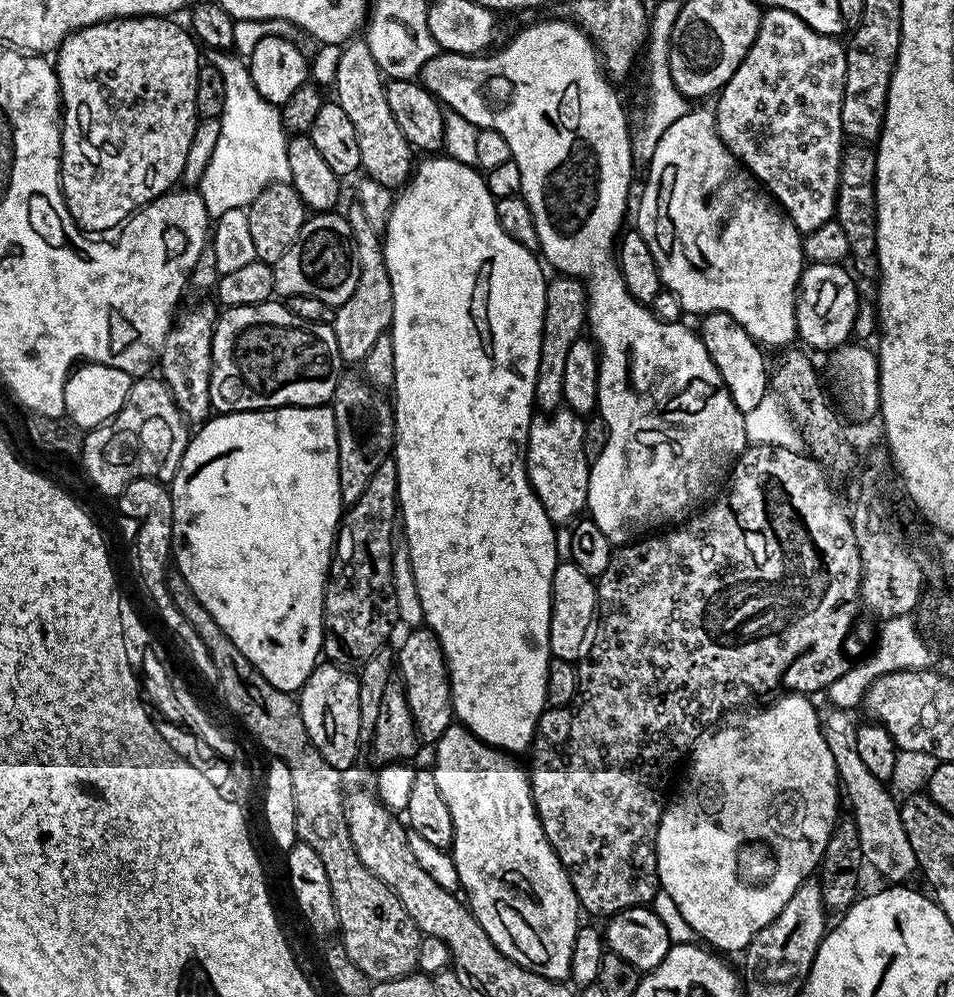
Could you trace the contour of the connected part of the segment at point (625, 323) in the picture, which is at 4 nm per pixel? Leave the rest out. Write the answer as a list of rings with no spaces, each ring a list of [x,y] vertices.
[[[567,19],[564,20],[544,20],[541,24],[532,24],[529,28],[522,29],[505,48],[498,49],[493,56],[488,56],[489,54],[463,56],[460,52],[441,51],[430,62],[426,62],[418,80],[426,91],[432,93],[440,101],[447,111],[462,114],[462,118],[466,118],[466,122],[474,122],[476,128],[498,130],[498,134],[502,134],[502,138],[506,138],[506,146],[510,146],[511,159],[518,162],[518,170],[522,173],[520,195],[530,206],[530,214],[534,214],[534,226],[538,230],[538,242],[540,243],[539,255],[545,261],[548,259],[556,267],[557,273],[583,280],[588,289],[587,327],[590,329],[591,339],[600,354],[598,414],[608,427],[608,441],[606,442],[606,450],[602,450],[599,458],[591,461],[590,464],[586,512],[598,526],[598,530],[602,530],[602,534],[606,534],[608,541],[614,546],[619,546],[631,544],[637,538],[643,538],[665,526],[672,526],[677,522],[687,520],[721,487],[722,481],[729,475],[732,465],[736,463],[744,449],[749,447],[749,442],[746,438],[744,413],[738,410],[738,406],[734,406],[734,402],[730,398],[730,390],[722,382],[722,374],[718,374],[718,366],[714,366],[714,362],[710,358],[706,346],[700,341],[699,335],[693,329],[691,332],[686,326],[687,323],[684,322],[663,324],[653,314],[649,305],[640,304],[630,294],[630,290],[626,290],[626,282],[622,278],[617,257],[614,255],[614,241],[621,235],[622,229],[625,227],[625,225],[623,226],[624,211],[628,208],[628,187],[632,184],[632,140],[628,137],[628,116],[624,113],[623,106],[620,105],[619,94],[612,89],[615,87],[610,83],[600,63],[595,44],[575,24]]]

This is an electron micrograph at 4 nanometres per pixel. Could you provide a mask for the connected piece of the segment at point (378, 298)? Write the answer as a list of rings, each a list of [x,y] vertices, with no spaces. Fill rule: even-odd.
[[[352,206],[346,212],[352,233],[356,239],[358,254],[358,286],[354,294],[346,298],[334,312],[331,326],[334,338],[338,338],[338,354],[345,365],[359,365],[370,354],[370,346],[383,332],[389,331],[394,318],[394,290],[390,286],[390,274],[384,261],[384,245],[381,233],[370,226],[369,219],[359,206]]]

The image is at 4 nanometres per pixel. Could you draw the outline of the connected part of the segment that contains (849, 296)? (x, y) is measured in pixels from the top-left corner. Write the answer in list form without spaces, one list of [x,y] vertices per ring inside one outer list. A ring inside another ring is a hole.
[[[808,264],[800,275],[796,294],[796,335],[799,343],[809,344],[804,346],[817,348],[821,354],[849,343],[851,336],[848,335],[856,324],[857,281],[845,268],[840,264]]]

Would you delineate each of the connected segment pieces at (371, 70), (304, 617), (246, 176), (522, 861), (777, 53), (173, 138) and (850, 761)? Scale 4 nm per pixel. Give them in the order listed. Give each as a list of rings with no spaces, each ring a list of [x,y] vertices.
[[[353,38],[339,52],[334,100],[342,106],[342,110],[346,110],[346,114],[350,114],[350,122],[354,122],[361,169],[368,178],[382,186],[391,190],[399,189],[414,171],[414,149],[408,143],[406,134],[398,130],[398,122],[394,122],[394,114],[390,112],[390,102],[386,102],[386,77],[374,62],[367,39]]]
[[[331,407],[315,408],[263,408],[261,412],[226,412],[213,415],[203,421],[200,428],[191,433],[182,462],[176,476],[170,481],[170,493],[173,502],[172,553],[174,568],[198,594],[198,602],[214,614],[214,622],[226,630],[226,634],[242,650],[248,659],[274,686],[283,692],[299,693],[312,669],[322,656],[324,647],[324,585],[328,578],[328,569],[332,563],[332,554],[336,543],[336,533],[342,523],[342,501],[340,499],[340,479],[338,478],[338,438],[336,437],[336,419]]]
[[[221,55],[215,65],[224,83],[224,109],[218,118],[218,146],[214,146],[214,154],[198,185],[202,202],[212,218],[226,214],[226,210],[247,209],[266,186],[287,181],[292,175],[286,158],[289,137],[280,120],[279,107],[258,94],[258,86],[254,86],[254,78],[250,78],[247,63],[239,55]]]
[[[454,722],[449,728],[442,730],[442,734],[434,741],[434,748],[436,748],[436,761],[431,761],[430,767],[434,774],[434,782],[438,786],[438,794],[442,794],[446,806],[450,806],[450,818],[454,818],[454,838],[452,839],[450,855],[458,870],[460,888],[466,897],[468,907],[475,914],[482,930],[486,930],[486,934],[490,934],[490,942],[494,942],[494,946],[498,946],[498,950],[502,950],[502,954],[506,954],[506,958],[510,958],[518,966],[522,966],[547,980],[567,981],[570,977],[570,954],[574,950],[574,938],[578,927],[576,915],[581,915],[582,909],[580,903],[576,901],[574,886],[570,882],[566,870],[560,865],[560,859],[556,857],[556,851],[552,849],[550,842],[544,837],[540,816],[536,812],[536,805],[532,803],[532,785],[529,773],[525,769],[523,772],[512,761],[515,759],[509,753],[501,752],[494,745],[482,742],[467,726],[459,722]]]
[[[768,8],[767,11],[761,15],[760,18],[760,33],[754,38],[754,42],[750,46],[750,50],[746,54],[746,58],[738,66],[738,70],[734,70],[734,74],[730,78],[730,82],[726,82],[724,87],[720,89],[718,95],[715,97],[716,104],[714,103],[714,111],[716,113],[716,133],[722,138],[722,142],[725,146],[731,150],[734,155],[740,159],[740,163],[756,177],[757,181],[766,189],[769,196],[776,201],[784,210],[784,215],[790,217],[794,222],[794,226],[798,229],[801,234],[807,234],[818,230],[818,226],[825,224],[827,220],[833,219],[836,215],[836,191],[838,190],[838,182],[840,181],[840,154],[846,147],[846,137],[844,135],[844,123],[842,122],[842,102],[844,101],[844,79],[846,78],[846,48],[843,43],[834,36],[823,36],[818,34],[814,30],[810,30],[810,26],[806,26],[806,22],[802,22],[802,18],[798,18],[794,14],[790,14],[786,10],[781,8]]]
[[[138,16],[122,20],[104,20],[71,32],[54,53],[56,80],[60,84],[62,127],[60,130],[60,190],[72,221],[85,233],[104,234],[107,228],[119,229],[134,212],[140,211],[164,193],[173,191],[181,183],[186,166],[186,154],[190,154],[190,142],[198,123],[196,111],[196,83],[200,77],[201,49],[187,27],[179,28],[175,19],[163,16]]]
[[[825,725],[823,729],[830,754],[834,754],[836,775],[846,793],[846,804],[852,807],[851,819],[858,826],[858,842],[862,842],[865,865],[869,869],[872,867],[878,875],[885,876],[888,879],[885,881],[908,882],[912,875],[917,875],[918,869],[914,850],[910,850],[910,838],[906,838],[906,830],[902,826],[898,800],[888,793],[889,785],[874,778],[874,774],[866,770],[866,762],[858,758],[857,732],[853,725]]]

